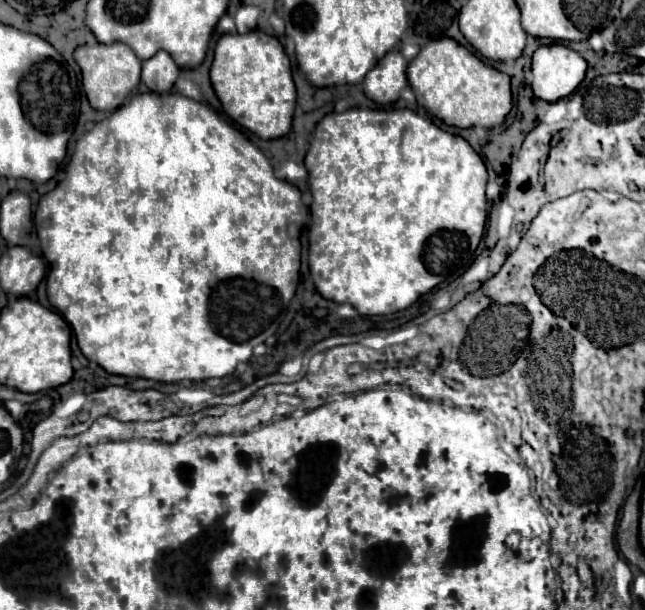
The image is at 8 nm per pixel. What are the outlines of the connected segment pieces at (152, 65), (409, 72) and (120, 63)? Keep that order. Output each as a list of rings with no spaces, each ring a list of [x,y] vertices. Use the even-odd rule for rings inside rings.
[[[158,51],[154,57],[142,61],[142,81],[154,93],[168,93],[178,77],[180,69],[166,51]]]
[[[442,37],[442,39],[434,39],[428,45],[424,45],[420,49],[420,53],[408,63],[406,69],[406,77],[408,83],[416,95],[416,101],[426,107],[432,115],[440,117],[446,125],[454,125],[454,127],[498,127],[504,123],[506,115],[512,109],[512,93],[510,93],[510,77],[506,73],[500,73],[492,67],[488,67],[486,63],[482,63],[476,55],[472,55],[466,47],[458,45],[454,39],[450,37]]]
[[[124,43],[80,45],[74,49],[74,61],[80,65],[82,87],[92,109],[116,111],[140,83],[140,59]]]

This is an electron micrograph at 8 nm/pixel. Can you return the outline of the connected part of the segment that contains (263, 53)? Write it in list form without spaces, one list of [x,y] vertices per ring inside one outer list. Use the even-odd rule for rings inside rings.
[[[260,29],[244,35],[222,35],[216,43],[210,79],[224,111],[244,129],[250,129],[262,139],[280,139],[290,131],[296,89],[290,61],[276,37]]]

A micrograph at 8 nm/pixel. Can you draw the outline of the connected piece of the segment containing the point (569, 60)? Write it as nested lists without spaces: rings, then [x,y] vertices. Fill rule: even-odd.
[[[542,45],[532,57],[532,91],[542,101],[570,95],[584,79],[586,61],[564,45]]]

